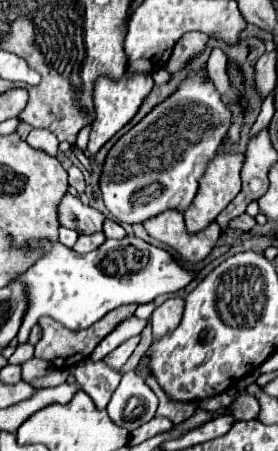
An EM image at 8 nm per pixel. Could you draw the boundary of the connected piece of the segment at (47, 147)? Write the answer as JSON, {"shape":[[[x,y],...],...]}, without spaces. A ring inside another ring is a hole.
{"shape":[[[32,130],[28,134],[26,142],[32,148],[38,148],[38,150],[48,152],[50,156],[56,156],[56,152],[58,152],[58,138],[52,132],[48,132],[48,130]]]}

